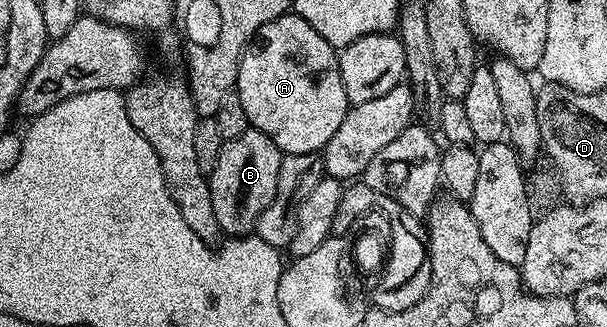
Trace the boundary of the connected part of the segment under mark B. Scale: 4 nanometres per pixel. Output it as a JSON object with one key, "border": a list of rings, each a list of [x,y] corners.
{"border":[[[253,128],[240,136],[223,141],[222,151],[216,160],[216,168],[209,171],[208,181],[212,192],[212,208],[216,211],[218,229],[226,236],[246,236],[257,227],[260,216],[276,196],[276,182],[280,180],[280,164],[283,153],[264,132]]]}

